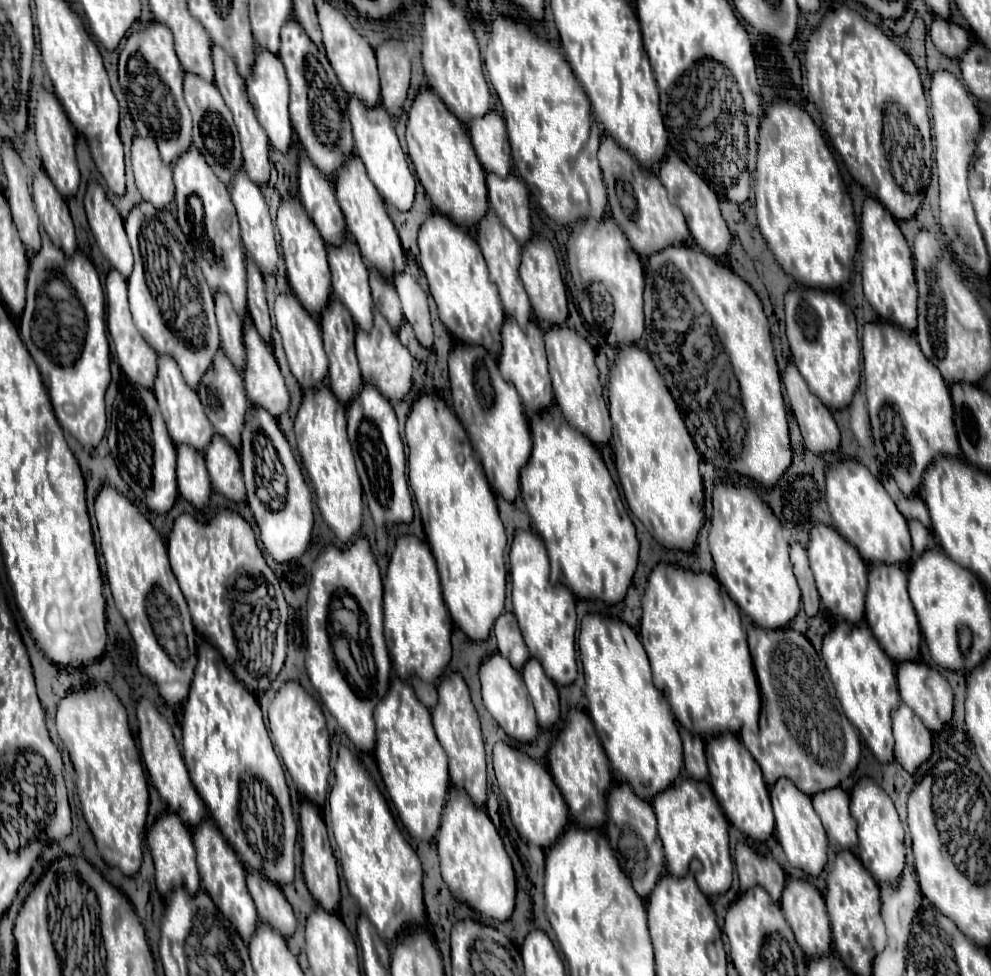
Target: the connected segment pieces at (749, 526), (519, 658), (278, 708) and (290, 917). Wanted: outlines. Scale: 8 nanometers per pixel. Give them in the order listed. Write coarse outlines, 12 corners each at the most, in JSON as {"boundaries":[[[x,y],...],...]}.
{"boundaries":[[[714,488],[716,578],[766,630],[800,610],[788,538],[762,498]],[[504,612],[494,622],[498,652],[522,670],[530,658],[516,618]],[[296,680],[268,708],[272,744],[298,792],[322,808],[330,738]],[[248,872],[260,920],[284,938],[296,918],[280,888]]]}

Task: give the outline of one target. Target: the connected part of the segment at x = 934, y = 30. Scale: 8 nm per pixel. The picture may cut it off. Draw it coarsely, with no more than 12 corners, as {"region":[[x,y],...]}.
{"region":[[934,18],[930,38],[948,58],[960,58],[968,32],[942,18]]}

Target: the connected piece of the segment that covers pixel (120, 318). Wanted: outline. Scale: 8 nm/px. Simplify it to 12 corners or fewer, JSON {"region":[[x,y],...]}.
{"region":[[106,276],[106,326],[120,368],[150,390],[158,354],[132,322],[126,278]]}

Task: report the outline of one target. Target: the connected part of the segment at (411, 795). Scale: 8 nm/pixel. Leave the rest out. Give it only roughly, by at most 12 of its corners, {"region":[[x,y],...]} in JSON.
{"region":[[395,677],[374,708],[376,762],[412,838],[450,788],[428,708]]}

